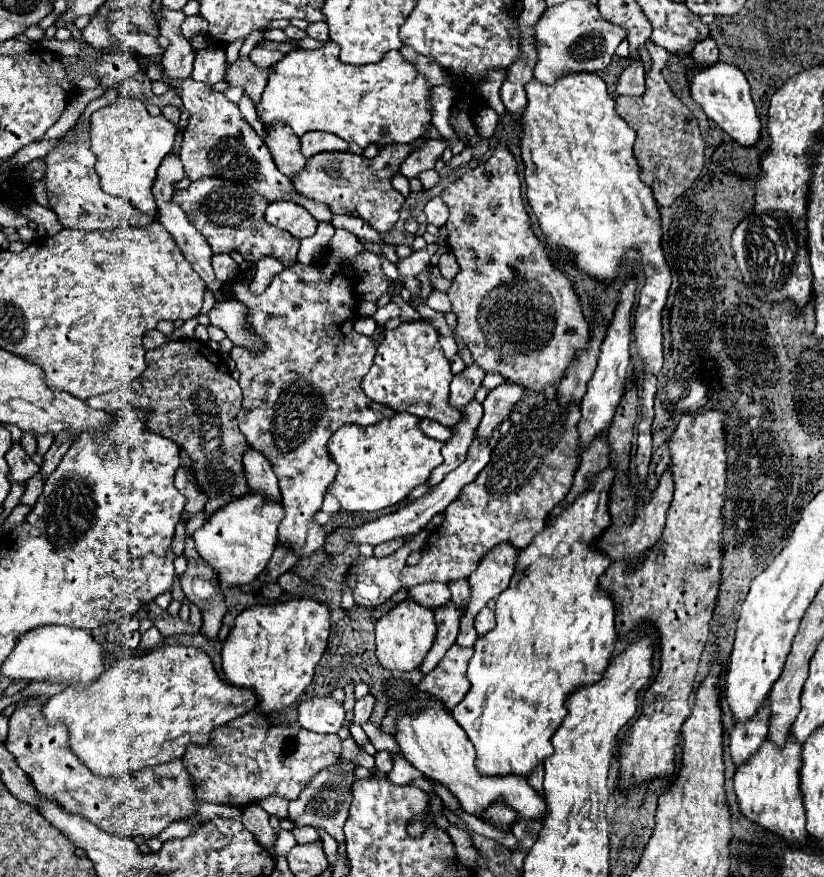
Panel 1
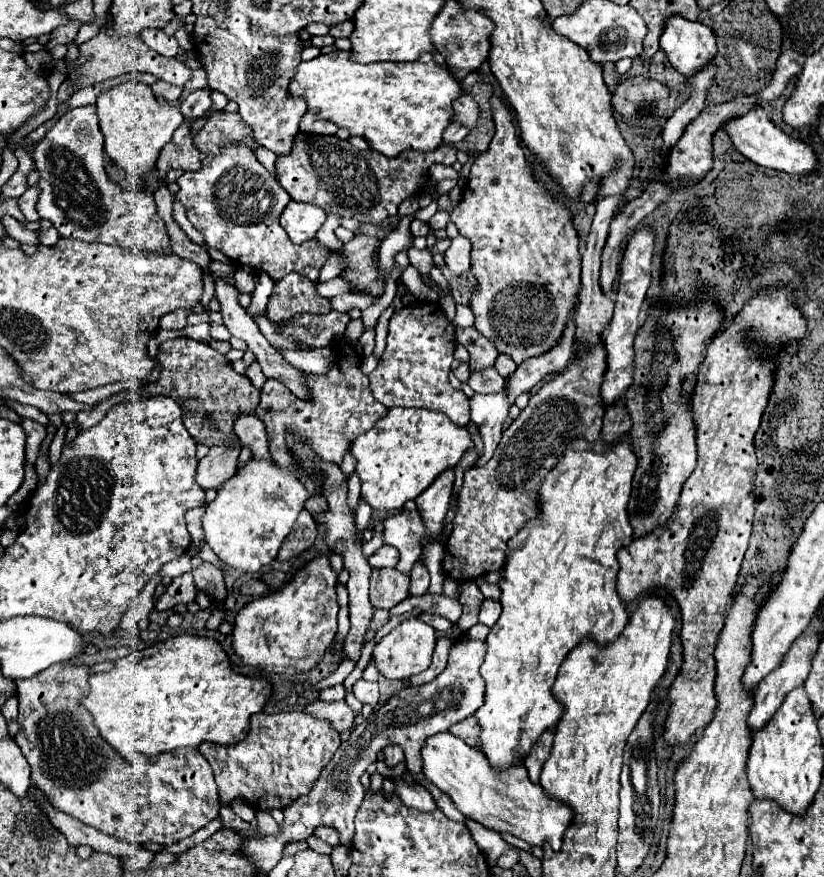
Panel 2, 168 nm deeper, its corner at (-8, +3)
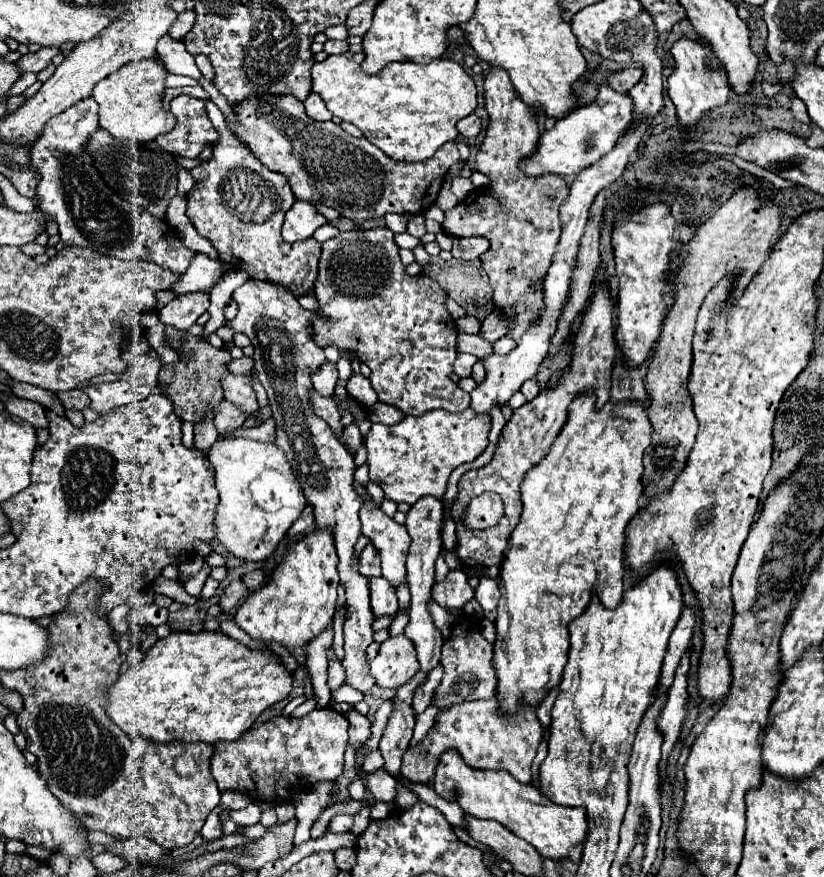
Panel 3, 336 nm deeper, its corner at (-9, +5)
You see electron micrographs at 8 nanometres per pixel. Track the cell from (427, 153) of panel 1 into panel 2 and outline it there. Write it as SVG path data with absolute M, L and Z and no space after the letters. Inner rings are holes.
M453 121L445 131L445 143L459 143L469 135L469 127L465 127L459 121Z

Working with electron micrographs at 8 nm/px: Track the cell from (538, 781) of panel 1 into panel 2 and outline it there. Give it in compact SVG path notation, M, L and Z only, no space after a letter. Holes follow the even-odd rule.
M547 729L547 731L539 737L539 741L529 749L529 753L527 753L523 765L527 767L531 779L539 779L541 767L543 767L545 759L549 757L549 751L551 751L551 743L553 743L553 729Z

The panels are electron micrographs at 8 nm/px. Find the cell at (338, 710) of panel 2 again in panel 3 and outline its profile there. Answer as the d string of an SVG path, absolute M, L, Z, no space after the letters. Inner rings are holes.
M356 709L346 711L344 717L350 723L350 731L348 731L350 733L350 743L354 745L354 749L358 749L358 743L362 743L370 737L370 721L362 713L358 713Z

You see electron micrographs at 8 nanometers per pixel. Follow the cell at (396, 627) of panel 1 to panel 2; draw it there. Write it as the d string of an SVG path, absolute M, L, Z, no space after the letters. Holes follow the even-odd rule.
M411 617L403 621L399 627L395 627L389 635L385 635L373 649L373 661L379 669L379 673L387 679L409 679L411 675L417 675L425 671L431 665L431 655L435 649L435 629L417 617Z

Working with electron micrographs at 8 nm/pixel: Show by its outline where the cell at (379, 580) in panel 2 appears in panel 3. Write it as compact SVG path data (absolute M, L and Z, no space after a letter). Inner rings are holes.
M382 577L370 579L370 605L376 617L396 615L398 597L396 597L394 585L388 579L382 579Z

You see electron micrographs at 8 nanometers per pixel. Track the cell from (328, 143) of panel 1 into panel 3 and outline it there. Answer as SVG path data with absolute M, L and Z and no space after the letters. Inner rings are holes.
M310 93L310 97L304 101L304 107L306 107L306 115L316 121L330 121L332 119L332 115L330 115L330 111L326 111L326 105L322 103L320 95Z

